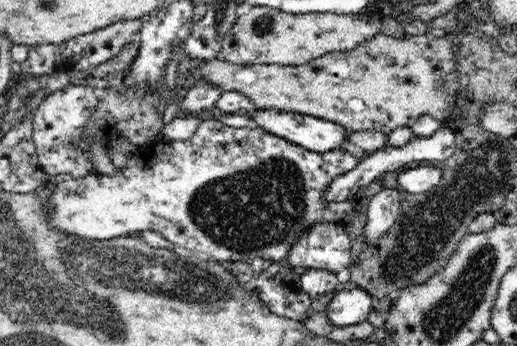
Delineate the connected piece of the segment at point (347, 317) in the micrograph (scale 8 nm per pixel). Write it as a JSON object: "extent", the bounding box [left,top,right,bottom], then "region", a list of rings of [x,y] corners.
{"extent":[325,288,374,326],"region":[[[362,288],[342,290],[327,304],[325,315],[336,326],[356,325],[366,321],[374,308],[372,296]]]}

